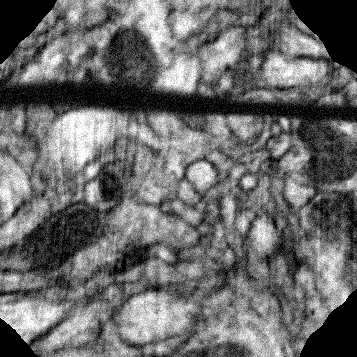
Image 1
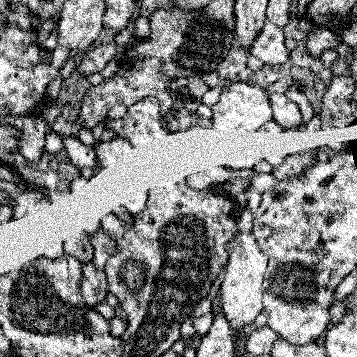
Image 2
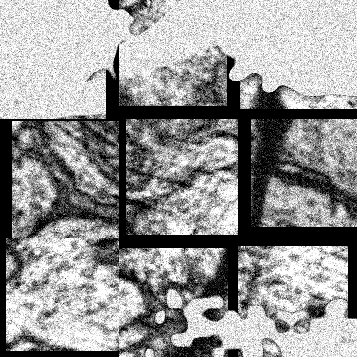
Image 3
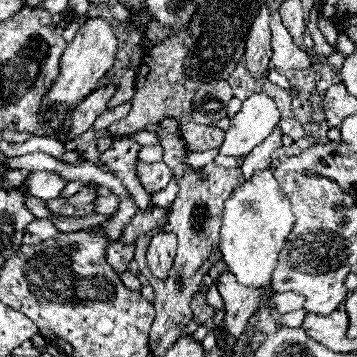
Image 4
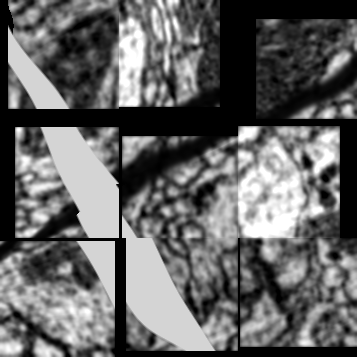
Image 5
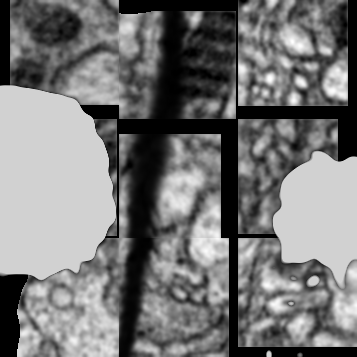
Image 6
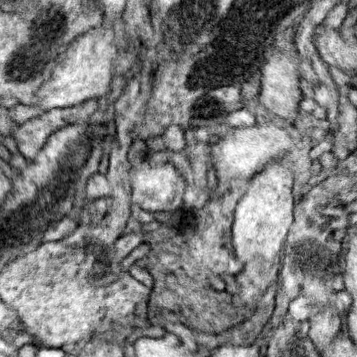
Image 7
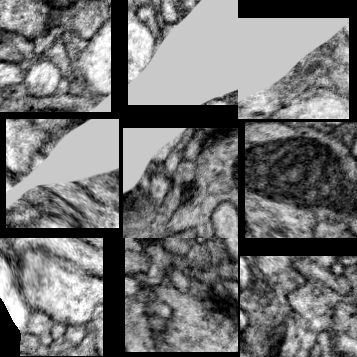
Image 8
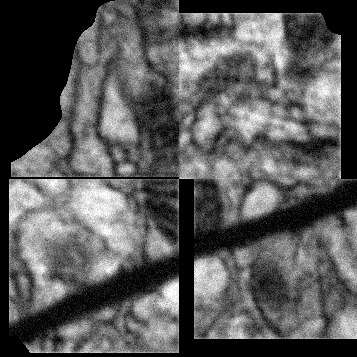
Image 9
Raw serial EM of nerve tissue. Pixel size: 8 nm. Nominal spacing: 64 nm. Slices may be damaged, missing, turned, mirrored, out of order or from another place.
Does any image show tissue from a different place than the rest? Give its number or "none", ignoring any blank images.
3

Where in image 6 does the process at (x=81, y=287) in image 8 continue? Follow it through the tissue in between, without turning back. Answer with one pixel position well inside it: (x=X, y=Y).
(x=104, y=83)

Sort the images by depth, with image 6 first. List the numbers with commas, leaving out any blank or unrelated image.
6, 7, 5, 4, 1, 2, 9, 8

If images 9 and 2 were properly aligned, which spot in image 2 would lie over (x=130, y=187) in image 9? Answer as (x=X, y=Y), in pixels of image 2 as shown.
(x=212, y=303)

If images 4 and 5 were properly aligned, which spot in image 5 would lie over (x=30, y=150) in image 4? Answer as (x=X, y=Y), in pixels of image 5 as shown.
(x=63, y=196)

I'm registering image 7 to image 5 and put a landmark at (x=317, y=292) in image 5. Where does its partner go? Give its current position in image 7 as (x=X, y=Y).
(x=283, y=327)

